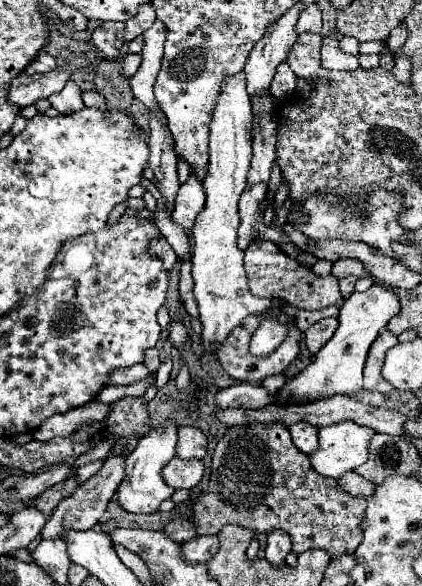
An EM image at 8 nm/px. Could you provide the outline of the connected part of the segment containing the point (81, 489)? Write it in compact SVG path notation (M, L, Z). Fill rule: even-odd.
M115 455L115 457L107 459L103 463L101 471L95 477L91 477L87 483L79 485L73 495L69 495L67 499L63 499L55 507L53 515L49 517L49 521L45 523L45 527L41 531L41 539L57 539L57 537L63 535L65 529L75 529L75 531L93 529L99 523L99 519L101 519L101 515L103 515L103 511L107 507L107 501L115 495L115 491L117 491L119 483L123 481L123 477L125 477L125 457Z

